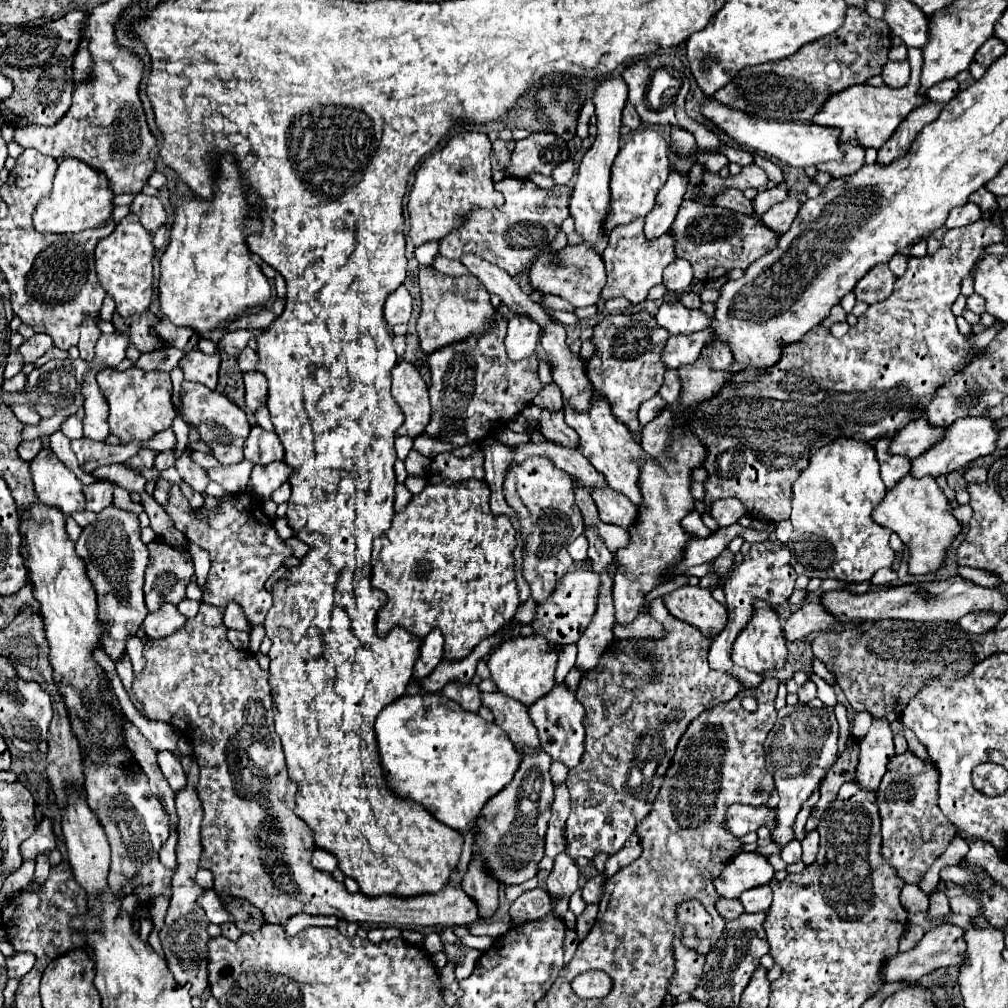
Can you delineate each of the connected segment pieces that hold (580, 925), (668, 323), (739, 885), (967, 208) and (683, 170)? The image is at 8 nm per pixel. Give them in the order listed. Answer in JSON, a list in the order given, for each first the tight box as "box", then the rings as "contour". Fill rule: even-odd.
[{"box":[576,905,598,941],"contour":[[[586,905],[586,911],[578,917],[576,921],[576,933],[578,933],[578,939],[584,941],[586,935],[590,933],[594,921],[596,921],[596,913],[598,913],[598,905]]]},{"box":[656,303,710,335],"contour":[[[664,303],[656,315],[656,323],[670,335],[690,335],[710,325],[700,309],[686,309],[682,303]]]},{"box":[714,853,774,899],"contour":[[[740,853],[722,869],[720,877],[714,879],[714,887],[720,897],[738,899],[746,889],[766,885],[774,877],[774,867],[766,857],[758,853]]]},{"box":[946,203,982,229],"contour":[[[966,203],[962,207],[956,207],[954,211],[950,211],[948,219],[946,219],[946,229],[954,229],[954,227],[964,227],[970,225],[974,221],[978,221],[982,217],[980,209],[976,203]]]},{"box":[668,127,702,177],"contour":[[[672,127],[670,137],[672,139],[668,143],[668,161],[670,161],[670,165],[676,173],[686,177],[688,171],[692,169],[692,165],[694,165],[694,157],[702,151],[696,145],[694,135],[680,129],[680,127]]]}]

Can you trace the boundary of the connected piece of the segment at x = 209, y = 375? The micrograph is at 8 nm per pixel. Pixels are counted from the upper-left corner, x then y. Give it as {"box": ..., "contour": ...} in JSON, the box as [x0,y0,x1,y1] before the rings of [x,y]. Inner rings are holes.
{"box":[180,349,220,389],"contour":[[[194,349],[186,353],[186,357],[180,361],[180,367],[184,369],[186,381],[196,381],[206,385],[208,389],[216,389],[218,383],[218,369],[220,369],[220,355],[204,355],[202,351]]]}

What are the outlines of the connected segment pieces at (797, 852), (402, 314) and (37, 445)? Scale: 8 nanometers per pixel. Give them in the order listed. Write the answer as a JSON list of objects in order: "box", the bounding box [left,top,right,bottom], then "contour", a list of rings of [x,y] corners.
[{"box":[780,841,802,863],"contour":[[[790,841],[782,851],[780,851],[780,857],[782,857],[782,861],[784,863],[796,863],[796,861],[800,861],[800,855],[802,855],[802,849],[800,849],[800,841]]]},{"box":[384,285,412,325],"contour":[[[400,285],[388,299],[384,305],[384,319],[390,325],[398,325],[398,323],[408,323],[412,313],[412,297],[408,293],[408,289],[404,285]]]},{"box":[18,439,42,461],"contour":[[[32,439],[32,441],[22,441],[20,447],[18,447],[18,455],[24,459],[24,461],[32,461],[38,451],[42,449],[42,441],[40,439]]]}]

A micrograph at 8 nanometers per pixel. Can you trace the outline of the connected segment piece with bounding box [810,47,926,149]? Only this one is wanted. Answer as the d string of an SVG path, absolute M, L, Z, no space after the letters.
M908 48L908 62L911 68L910 81L902 89L890 89L886 85L882 87L870 87L870 85L852 85L844 91L838 91L836 95L830 95L826 99L824 107L810 119L810 123L824 125L824 127L834 127L840 131L840 141L850 141L858 139L864 147L882 147L886 139L896 131L898 123L918 105L926 101L926 97L918 95L920 87L920 76L922 69L922 51Z

